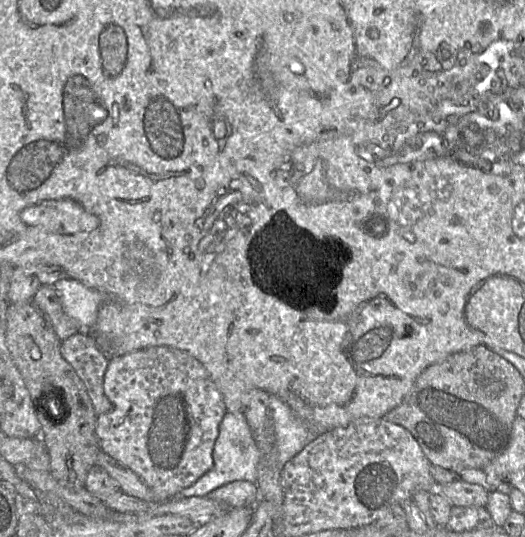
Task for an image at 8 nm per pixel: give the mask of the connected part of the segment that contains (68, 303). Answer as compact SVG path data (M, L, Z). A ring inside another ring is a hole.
M71 278L58 280L53 286L64 312L77 323L79 332L90 331L96 323L100 307L109 297Z

